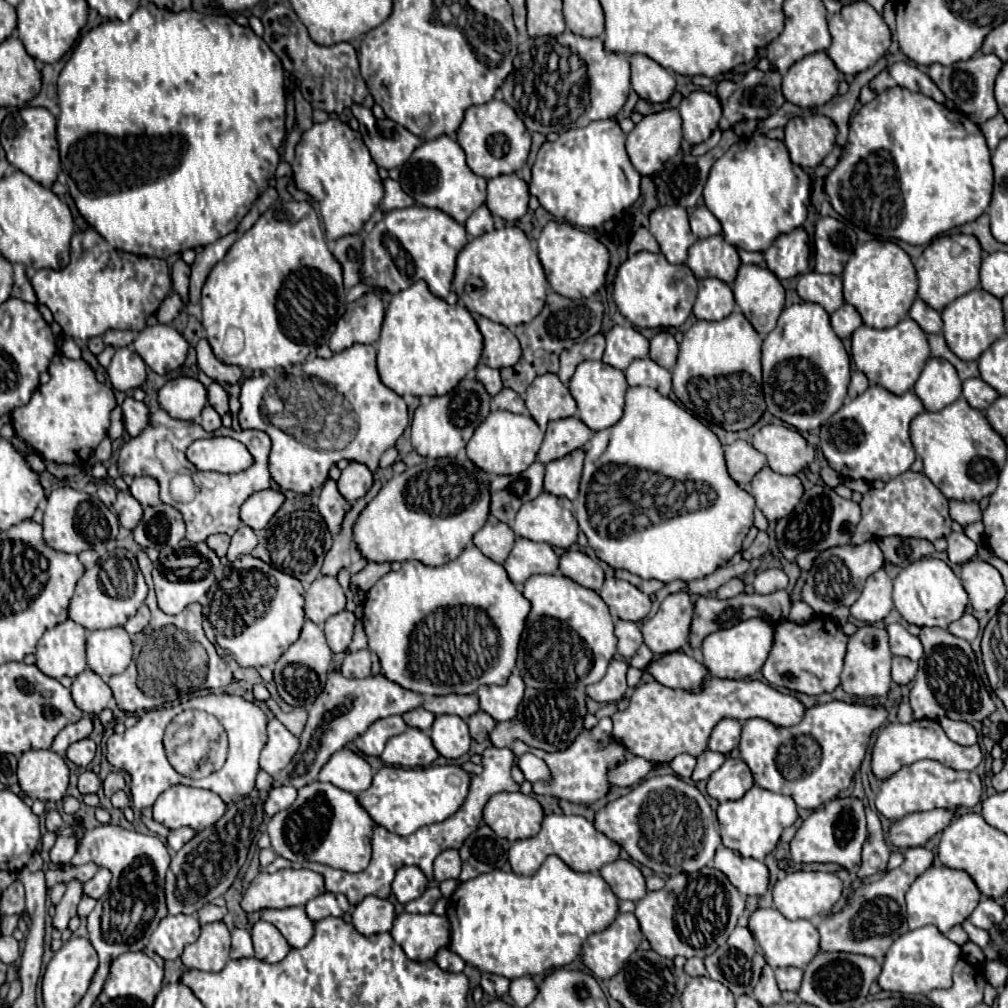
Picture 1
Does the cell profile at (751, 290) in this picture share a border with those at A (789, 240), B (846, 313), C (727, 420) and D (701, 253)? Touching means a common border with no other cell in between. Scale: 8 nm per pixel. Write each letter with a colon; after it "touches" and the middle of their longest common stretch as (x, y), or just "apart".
A: touches (774, 274)
B: apart
C: touches (750, 323)
D: touches (736, 274)

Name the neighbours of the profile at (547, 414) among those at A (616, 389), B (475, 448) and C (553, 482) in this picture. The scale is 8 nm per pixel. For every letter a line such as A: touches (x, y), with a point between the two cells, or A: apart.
A: touches (573, 398)
B: touches (536, 422)
C: apart

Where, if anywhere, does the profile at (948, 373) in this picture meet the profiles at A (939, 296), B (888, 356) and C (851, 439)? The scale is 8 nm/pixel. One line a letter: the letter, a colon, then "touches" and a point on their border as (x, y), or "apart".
A: apart
B: touches (920, 374)
C: touches (919, 398)

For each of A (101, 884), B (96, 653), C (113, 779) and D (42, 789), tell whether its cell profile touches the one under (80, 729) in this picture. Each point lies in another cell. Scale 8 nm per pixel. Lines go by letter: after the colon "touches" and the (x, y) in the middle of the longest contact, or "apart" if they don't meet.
A: apart
B: apart
C: apart
D: touches (57, 752)

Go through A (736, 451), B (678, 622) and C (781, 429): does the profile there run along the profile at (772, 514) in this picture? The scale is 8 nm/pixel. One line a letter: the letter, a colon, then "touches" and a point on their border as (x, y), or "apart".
A: touches (755, 474)
B: apart
C: touches (781, 474)

